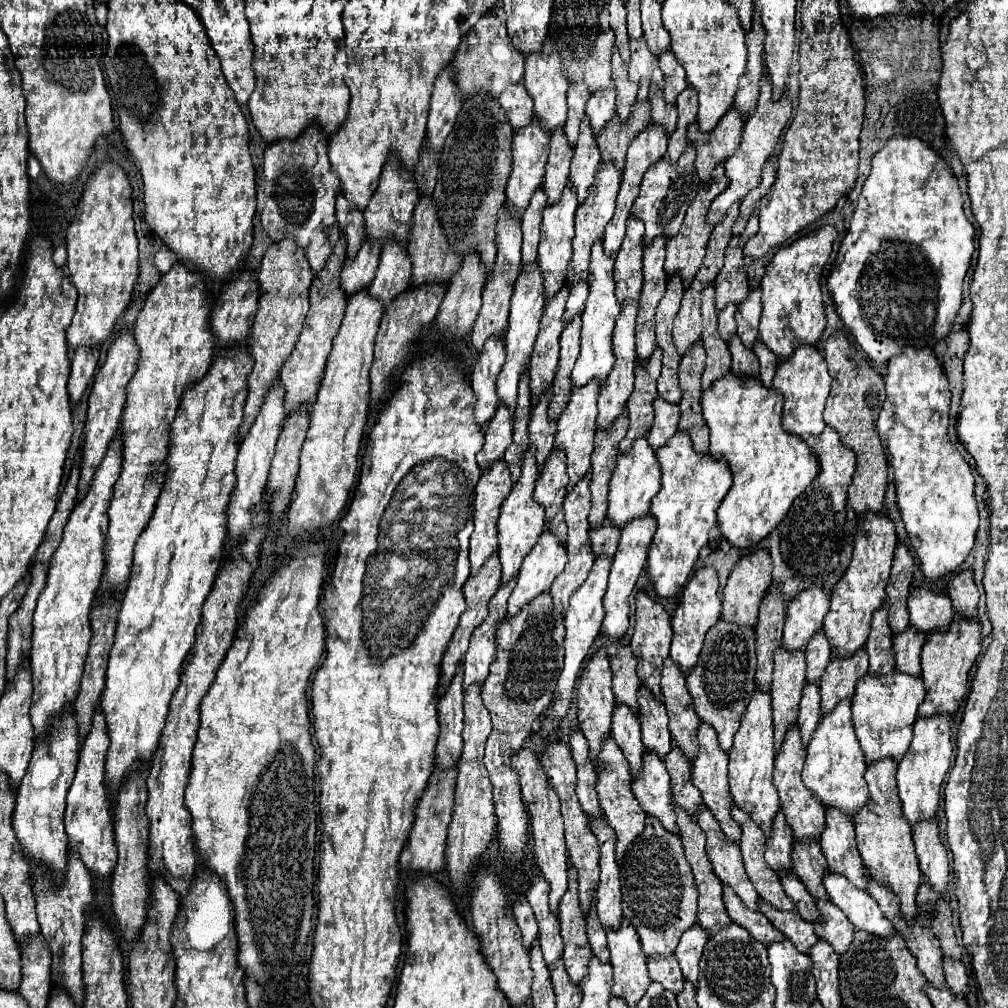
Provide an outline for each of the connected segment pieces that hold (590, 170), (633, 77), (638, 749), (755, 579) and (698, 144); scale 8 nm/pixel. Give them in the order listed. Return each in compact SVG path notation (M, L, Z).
M585 116L581 120L581 134L579 134L575 152L573 152L571 176L569 176L569 182L575 188L579 204L583 204L587 200L587 192L589 192L589 186L593 184L597 168L599 168L599 150L597 150L597 142L593 138L593 132L589 128L589 120Z
M643 40L631 42L631 62L629 62L629 80L635 84L655 84L657 88L663 88L663 72L659 68L657 58L649 52L647 44Z
M615 706L611 730L613 730L613 740L617 742L617 746L623 750L625 758L629 760L631 776L635 780L635 776L643 768L643 752L645 752L645 746L641 742L639 720L627 706Z
M757 550L749 556L743 556L729 580L727 580L727 586L723 590L723 620L725 622L735 622L737 626L749 626L749 628L755 628L757 626L757 616L759 616L759 606L761 606L761 600L767 596L769 592L769 586L771 586L771 558L767 554L767 550Z
M733 108L727 112L727 116L721 118L721 124L717 124L717 128L709 132L709 136L701 136L701 132L697 132L697 124L689 126L687 140L697 152L695 168L703 184L709 182L711 172L717 164L729 160L739 150L743 126L745 122L741 120L741 116L737 116L737 110Z

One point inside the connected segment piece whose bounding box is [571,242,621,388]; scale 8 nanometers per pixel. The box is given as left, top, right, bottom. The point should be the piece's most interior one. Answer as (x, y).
(596, 359)

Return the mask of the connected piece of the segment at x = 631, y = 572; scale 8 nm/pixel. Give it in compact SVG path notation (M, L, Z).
M633 520L633 524L627 524L621 530L621 540L619 540L619 548L613 556L613 564L611 564L611 574L609 574L609 588L607 594L603 598L603 606L605 606L605 620L601 626L601 634L605 638L609 638L611 642L617 642L629 628L629 596L635 588L635 582L641 574L641 570L645 568L645 560L647 560L647 550L653 538L653 520Z

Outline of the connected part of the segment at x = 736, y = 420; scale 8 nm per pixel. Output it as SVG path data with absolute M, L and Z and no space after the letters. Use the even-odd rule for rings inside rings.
M735 374L723 376L721 380L717 380L717 384L713 384L713 388L709 388L709 392L703 392L701 408L711 432L709 454L717 460L725 460L733 474L733 486L729 488L717 510L719 530L723 538L739 550L757 546L779 526L779 522L789 512L793 500L801 492L805 492L805 488L817 478L817 458L803 440L793 440L793 436L789 436L781 428L781 396L765 388L757 378L737 378Z

